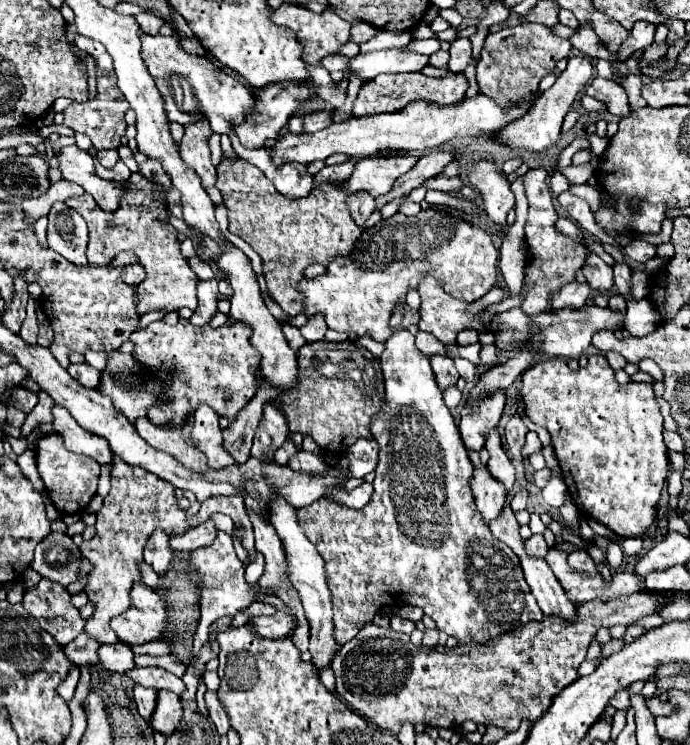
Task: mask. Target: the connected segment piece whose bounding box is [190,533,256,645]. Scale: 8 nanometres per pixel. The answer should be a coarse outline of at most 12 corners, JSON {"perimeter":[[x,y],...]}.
{"perimeter":[[232,539],[190,555],[200,581],[200,623],[194,643],[208,627],[244,611],[254,591]]}

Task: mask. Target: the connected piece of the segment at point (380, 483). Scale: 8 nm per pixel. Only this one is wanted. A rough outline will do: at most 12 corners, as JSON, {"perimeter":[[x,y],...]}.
{"perimeter":[[390,317],[374,493],[298,509],[334,639],[420,607],[458,643],[544,615]]}

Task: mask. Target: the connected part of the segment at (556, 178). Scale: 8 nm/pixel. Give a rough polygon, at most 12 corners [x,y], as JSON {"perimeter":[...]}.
{"perimeter":[[555,171],[550,179],[554,195],[560,195],[569,188],[563,174]]}

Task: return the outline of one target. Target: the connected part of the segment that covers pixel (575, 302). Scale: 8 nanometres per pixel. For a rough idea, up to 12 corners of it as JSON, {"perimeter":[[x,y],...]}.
{"perimeter":[[576,281],[552,295],[552,311],[580,307],[590,287]]}

